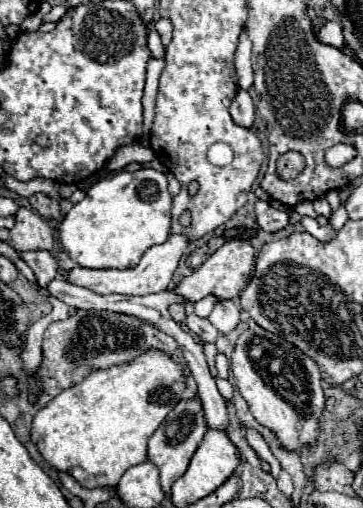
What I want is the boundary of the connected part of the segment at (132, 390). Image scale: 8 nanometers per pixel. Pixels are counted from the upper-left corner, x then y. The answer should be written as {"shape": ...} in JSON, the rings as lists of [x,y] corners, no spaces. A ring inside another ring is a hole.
{"shape":[[[146,349],[128,363],[92,371],[82,383],[64,389],[32,423],[32,441],[58,471],[70,473],[82,487],[116,485],[130,467],[148,459],[146,445],[186,389],[184,367],[162,349]]]}

